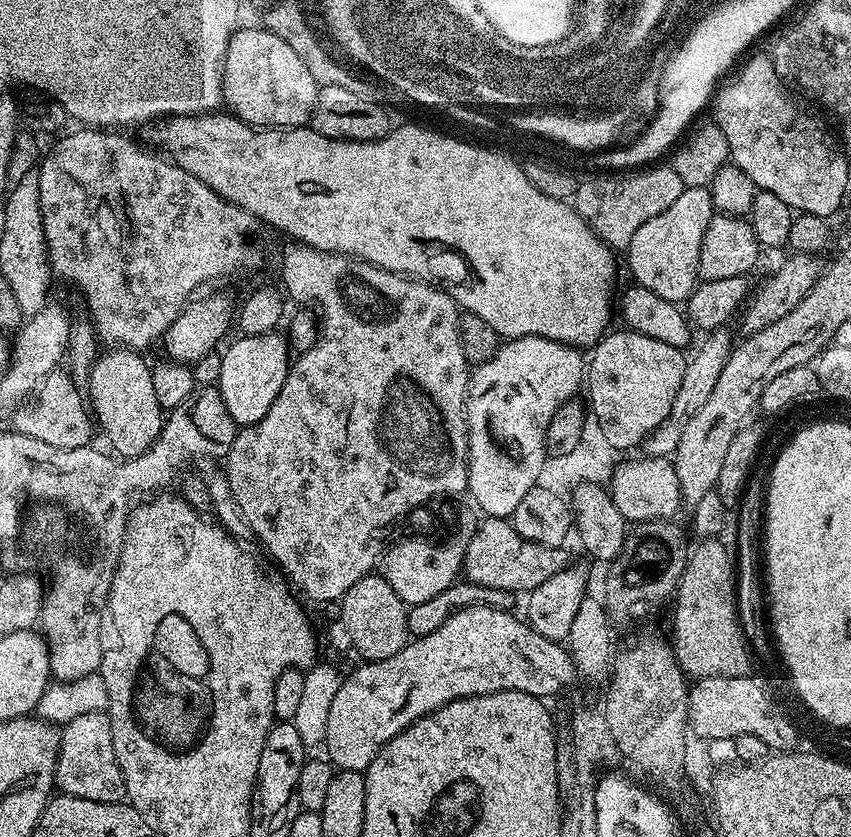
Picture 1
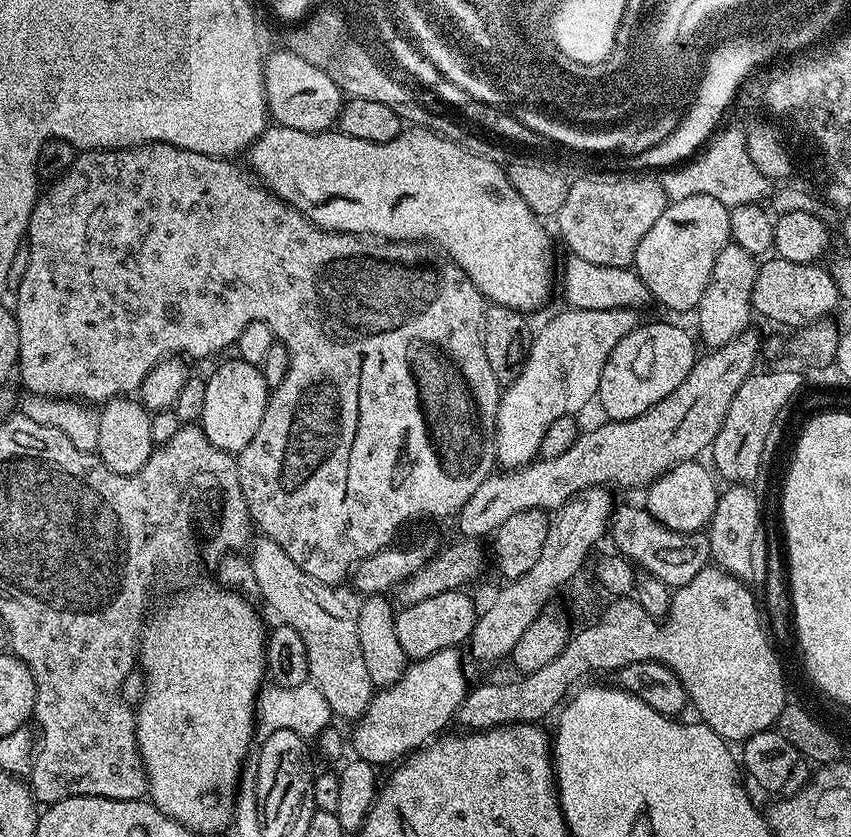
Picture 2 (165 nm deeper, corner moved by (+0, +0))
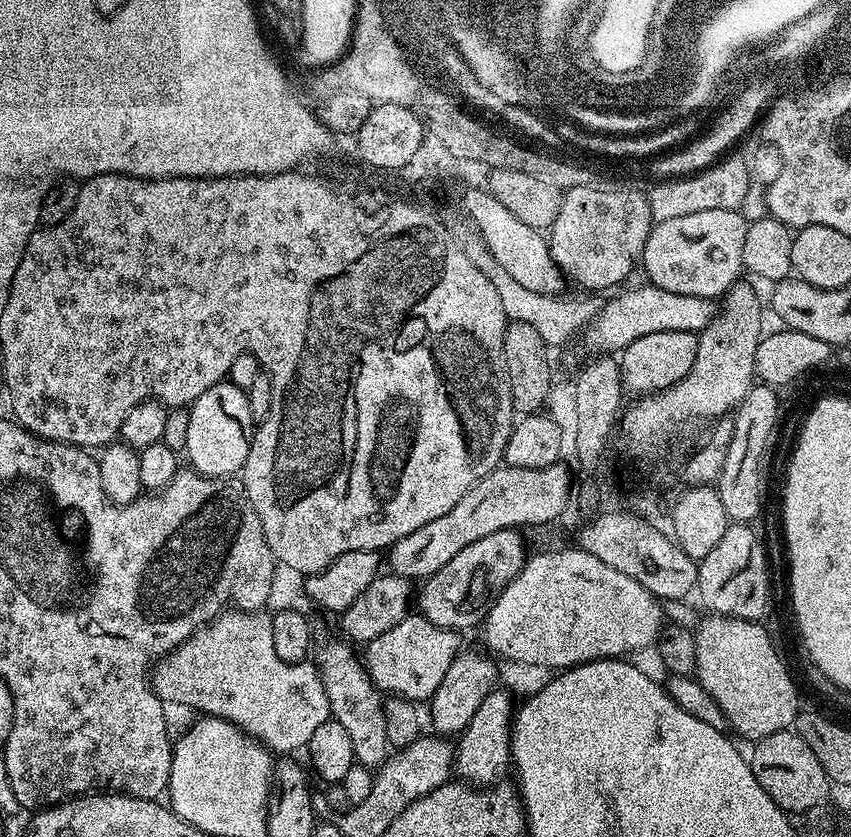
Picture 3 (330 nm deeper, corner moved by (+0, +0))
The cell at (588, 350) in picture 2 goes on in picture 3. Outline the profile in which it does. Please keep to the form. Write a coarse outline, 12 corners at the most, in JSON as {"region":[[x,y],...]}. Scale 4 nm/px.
{"region":[[645,288],[605,303],[594,331],[622,350],[646,334],[702,333],[713,298]]}

